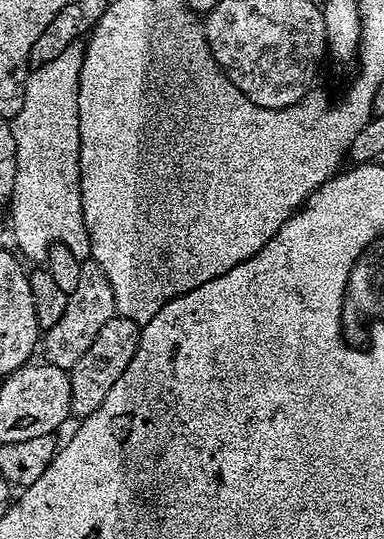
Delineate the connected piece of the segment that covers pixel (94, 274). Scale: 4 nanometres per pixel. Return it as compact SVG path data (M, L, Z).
M94 259L83 261L78 286L68 294L66 311L62 313L62 318L58 318L58 322L54 322L54 326L50 326L43 333L43 359L59 368L72 369L78 358L82 358L82 354L90 350L94 338L98 338L98 330L102 330L102 326L106 326L109 318L115 315L117 315L116 299L114 290L106 278L106 270L102 270L102 266Z

